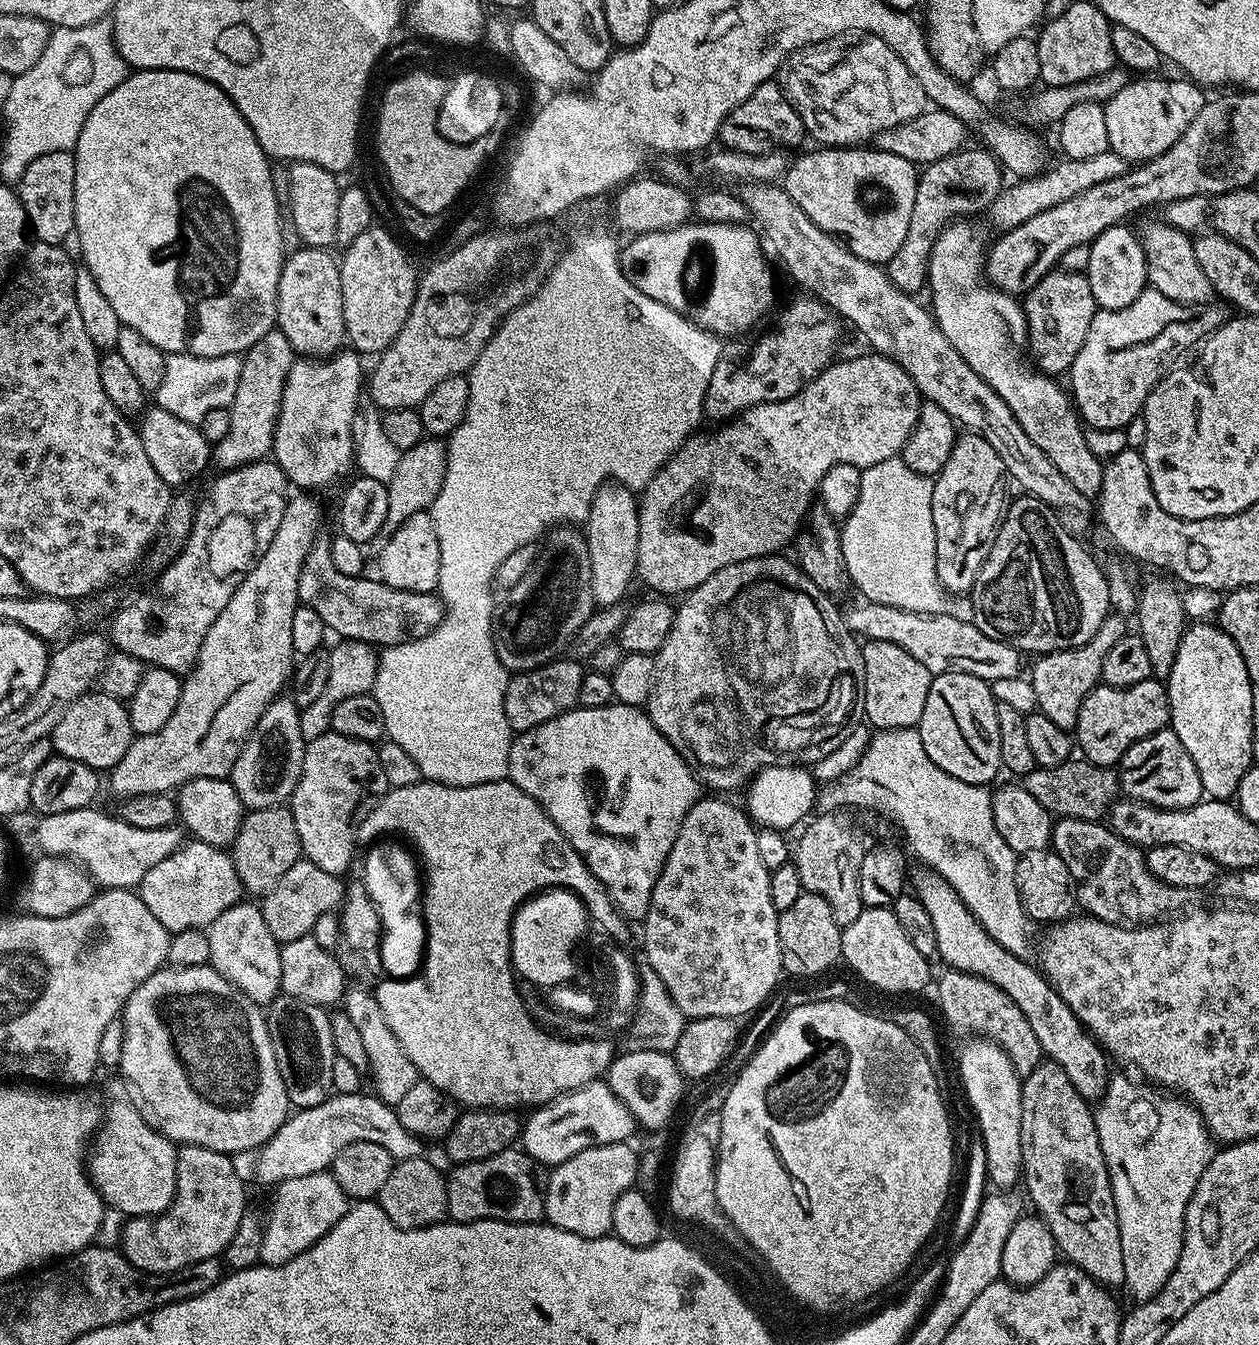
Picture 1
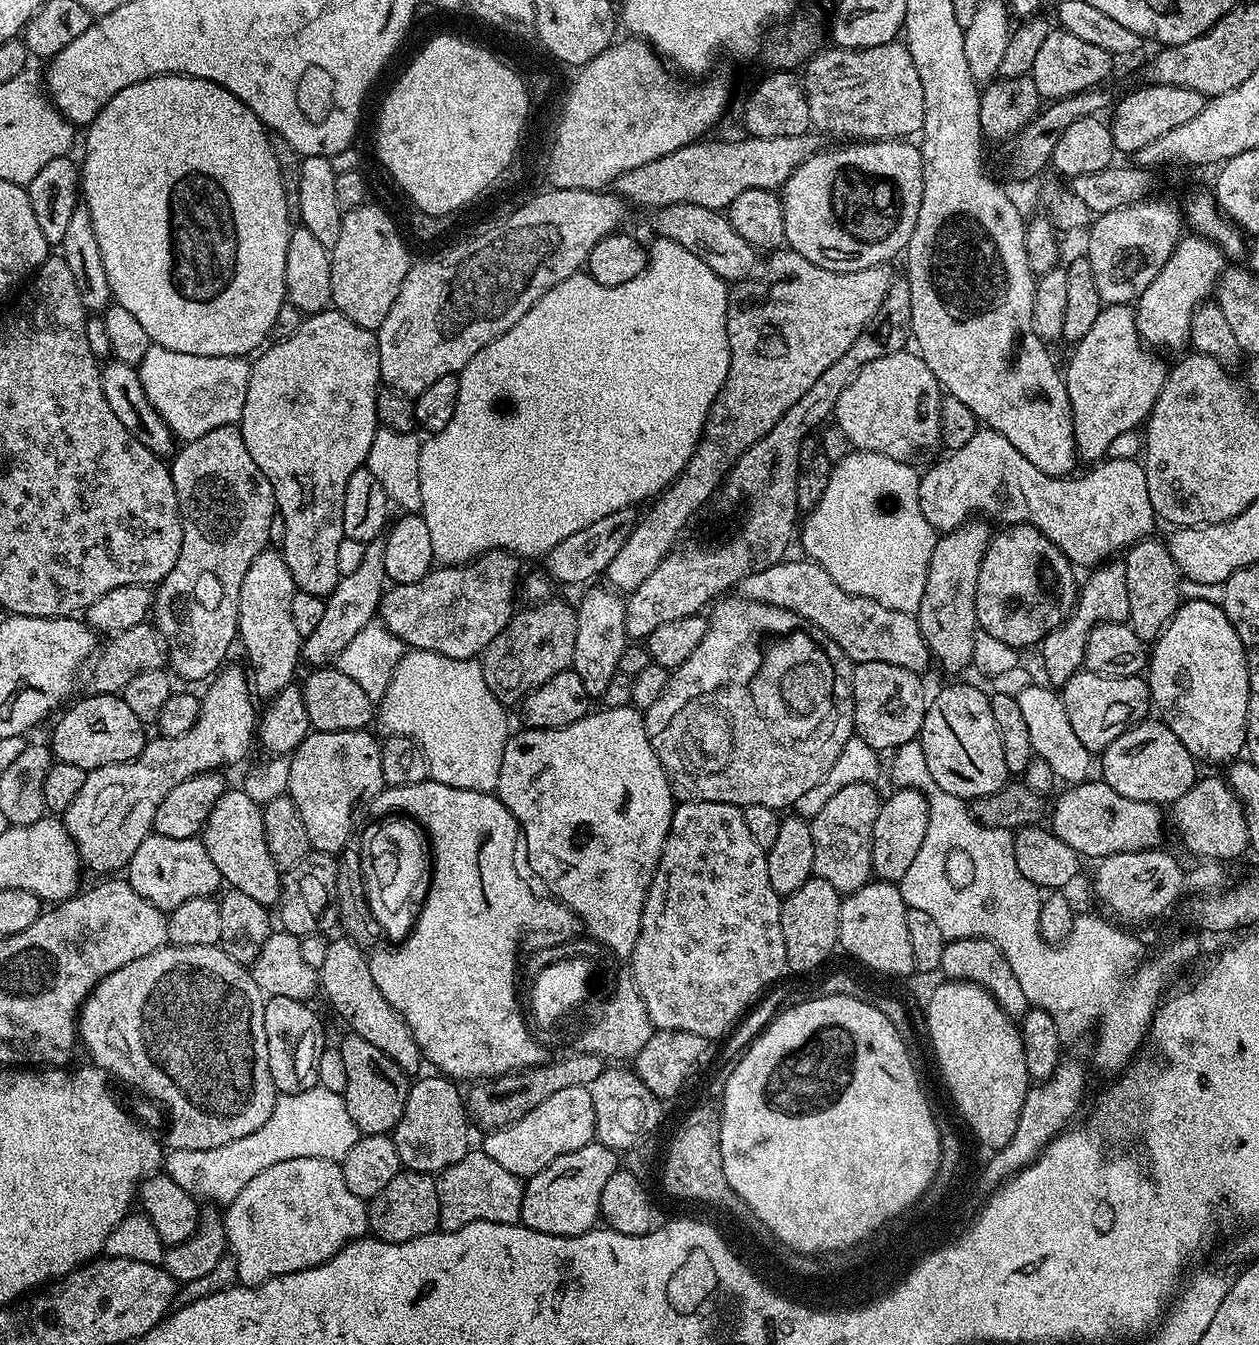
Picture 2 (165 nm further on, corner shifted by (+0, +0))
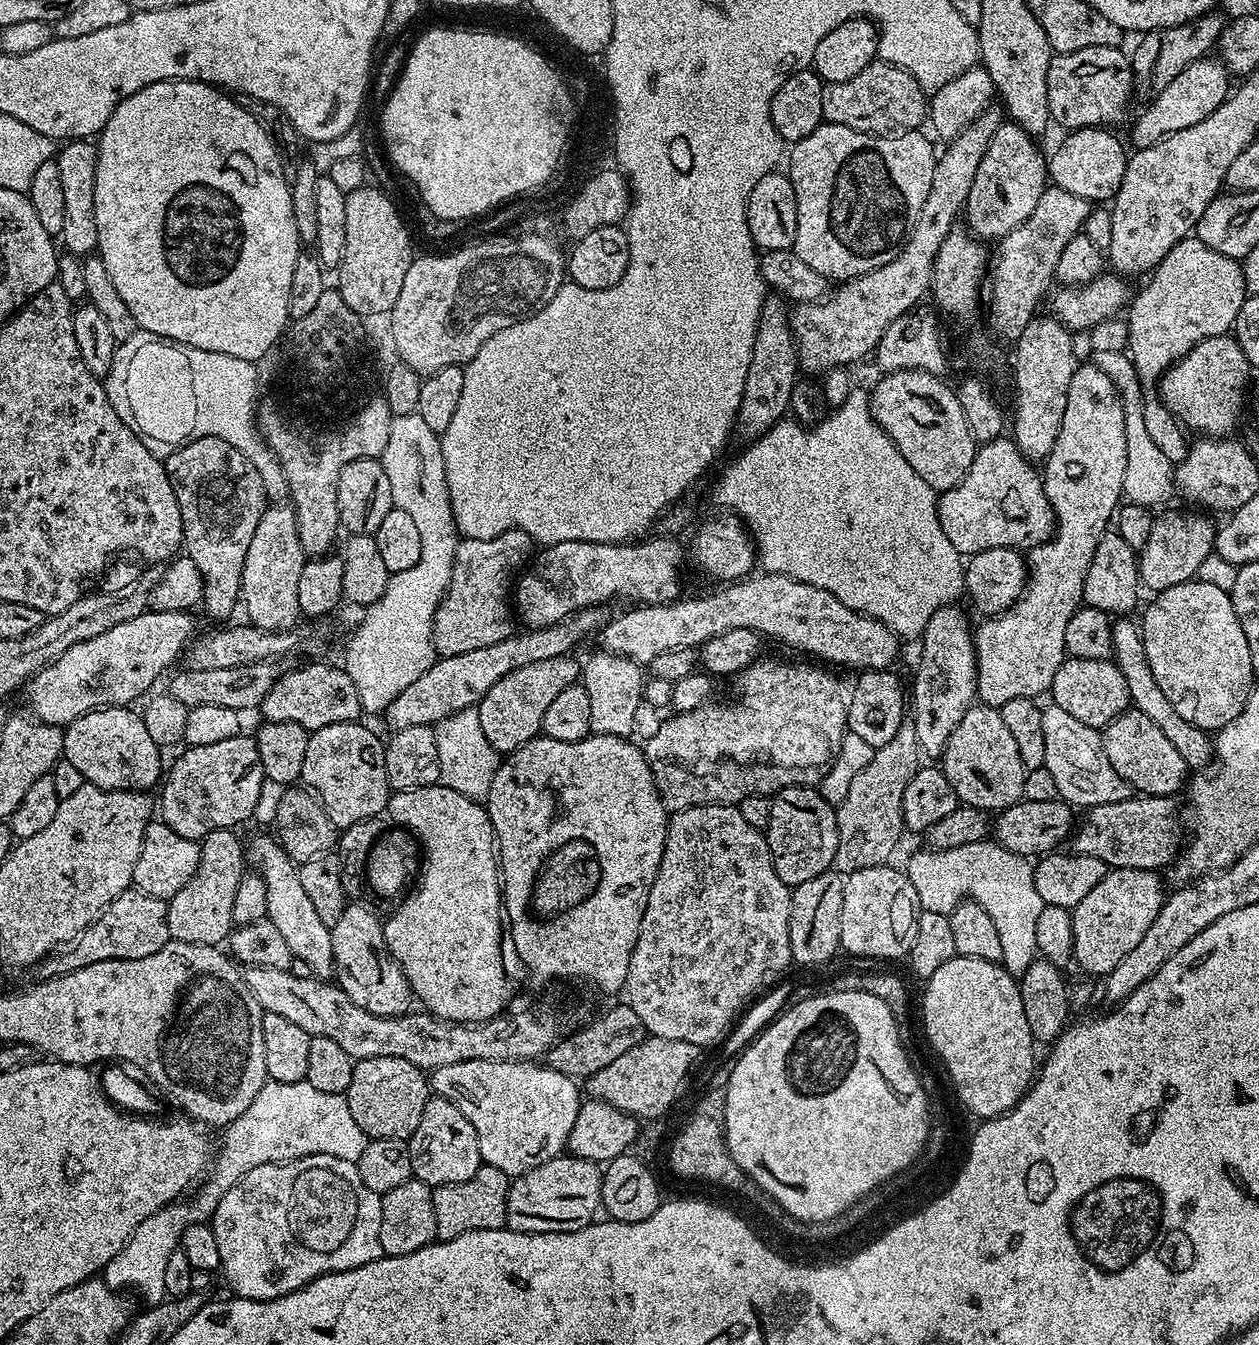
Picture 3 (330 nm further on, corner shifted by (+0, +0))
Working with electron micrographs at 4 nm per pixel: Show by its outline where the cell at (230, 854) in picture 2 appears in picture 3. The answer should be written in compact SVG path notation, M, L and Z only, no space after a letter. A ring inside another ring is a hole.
M275 835L256 836L246 844L246 860L249 865L264 879L268 887L266 902L266 917L282 934L286 946L290 946L293 957L302 959L310 966L312 976L317 980L328 980L336 971L332 946L332 929L314 911L314 905L302 887L300 869L293 860L282 850Z

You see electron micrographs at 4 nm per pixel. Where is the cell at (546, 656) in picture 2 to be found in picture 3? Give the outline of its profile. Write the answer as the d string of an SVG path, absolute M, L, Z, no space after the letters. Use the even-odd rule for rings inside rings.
M563 655L532 662L510 670L486 690L478 703L476 713L478 722L482 724L482 734L486 734L486 742L490 742L496 752L513 752L535 736L541 735L542 714L546 714L546 706L550 706L550 702L554 702L555 696L562 694L566 686L581 679L581 661L572 659L571 655Z

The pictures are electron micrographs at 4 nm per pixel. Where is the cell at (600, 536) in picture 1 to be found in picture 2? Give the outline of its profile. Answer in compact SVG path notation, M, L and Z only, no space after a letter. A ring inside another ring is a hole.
M604 588L590 589L581 598L576 608L578 634L574 638L574 658L571 671L576 672L578 678L582 678L582 686L586 686L589 697L592 698L603 697L607 692L614 674L620 671L620 659L624 649L630 643L624 625L625 597L615 590Z

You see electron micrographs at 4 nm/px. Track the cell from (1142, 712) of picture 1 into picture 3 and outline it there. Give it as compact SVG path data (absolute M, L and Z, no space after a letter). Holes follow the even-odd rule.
M1066 658L1063 660L1058 666L1058 674L1054 674L1050 700L1062 710L1066 710L1066 714L1078 718L1078 722L1083 722L1084 725L1097 730L1107 728L1111 720L1127 712L1130 707L1126 678L1122 678L1122 670L1118 670L1118 666L1111 659Z

